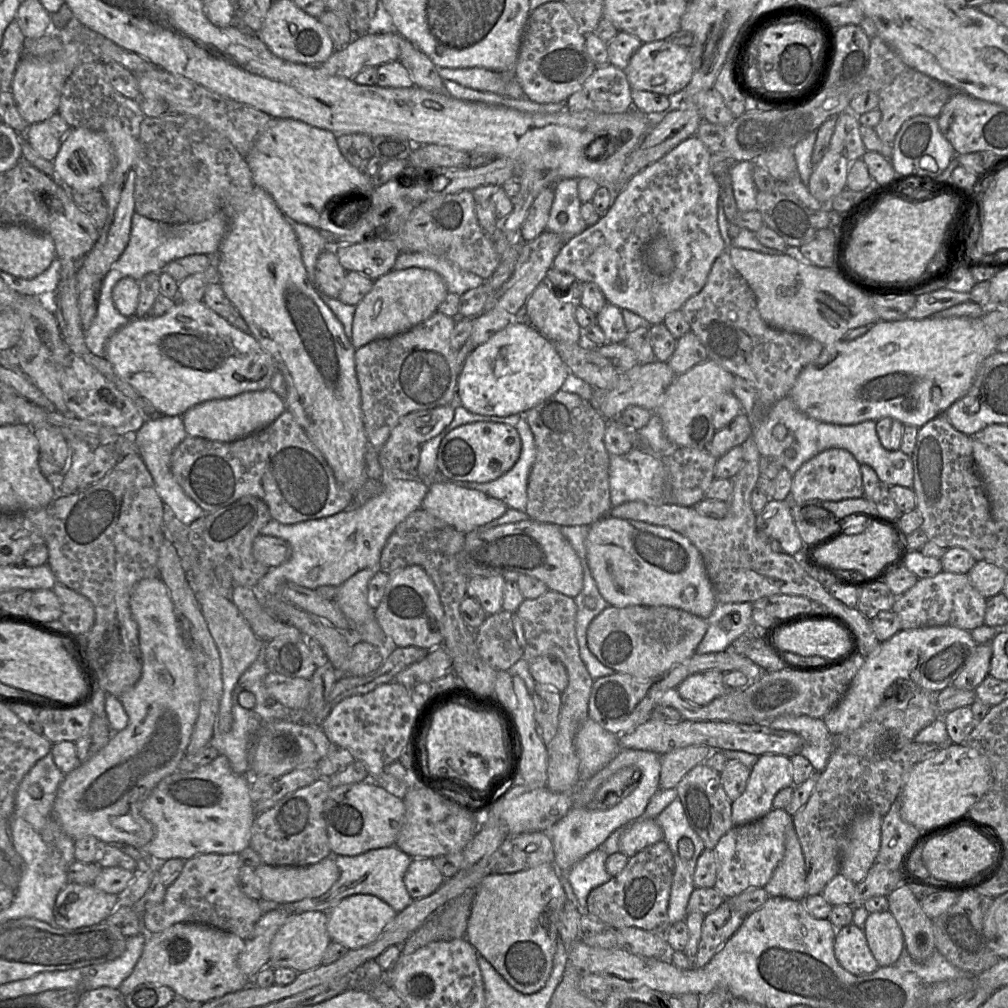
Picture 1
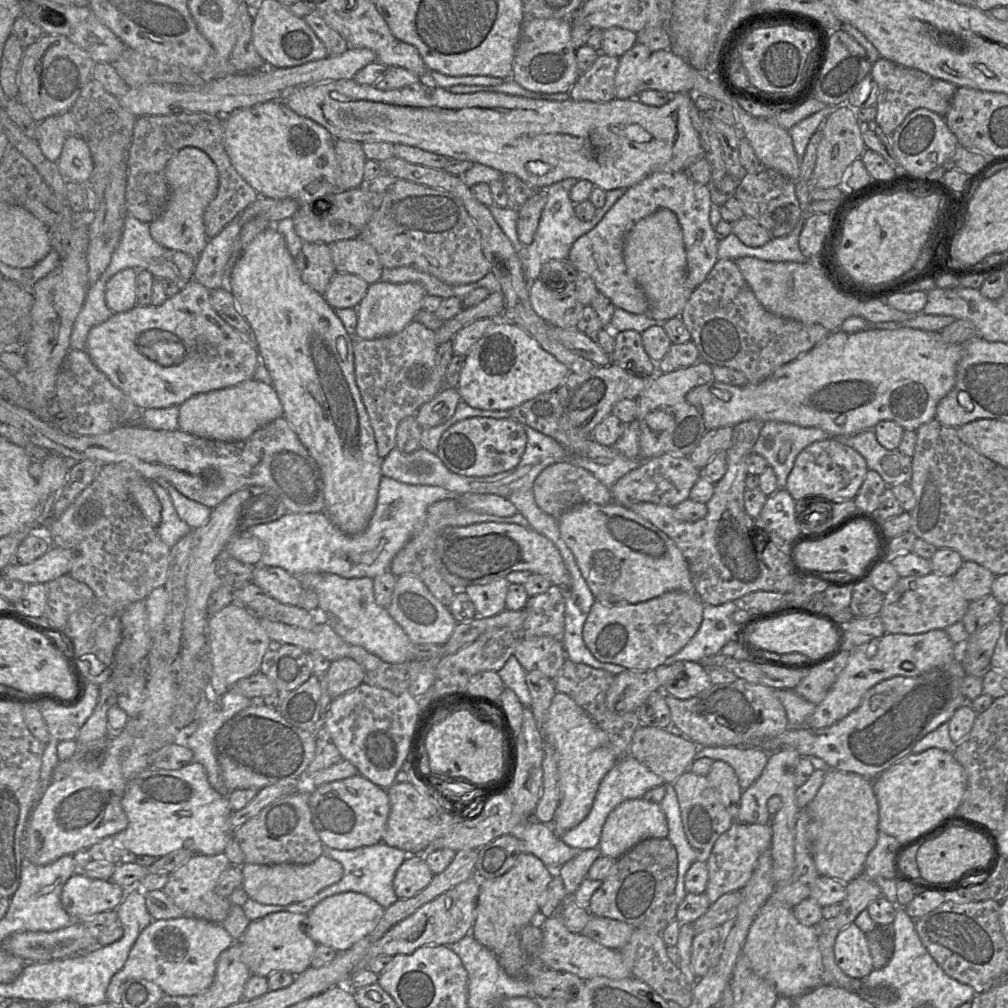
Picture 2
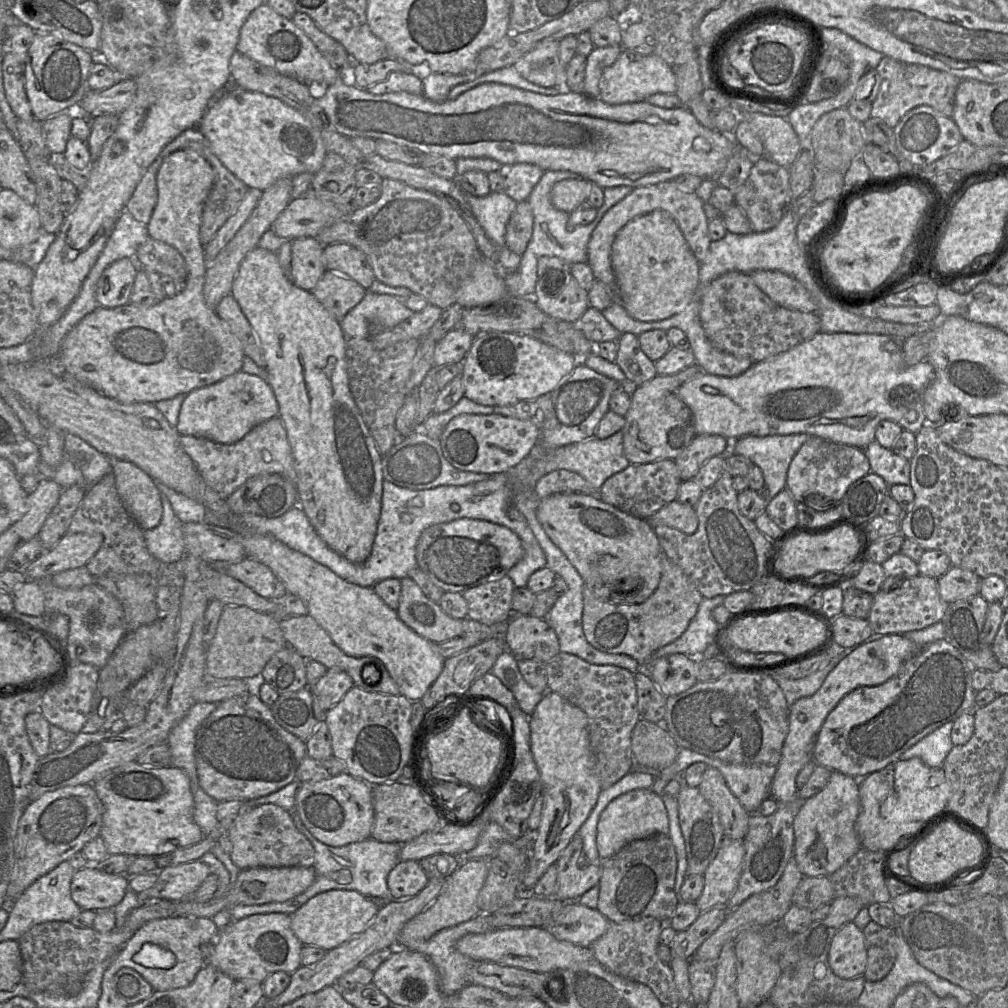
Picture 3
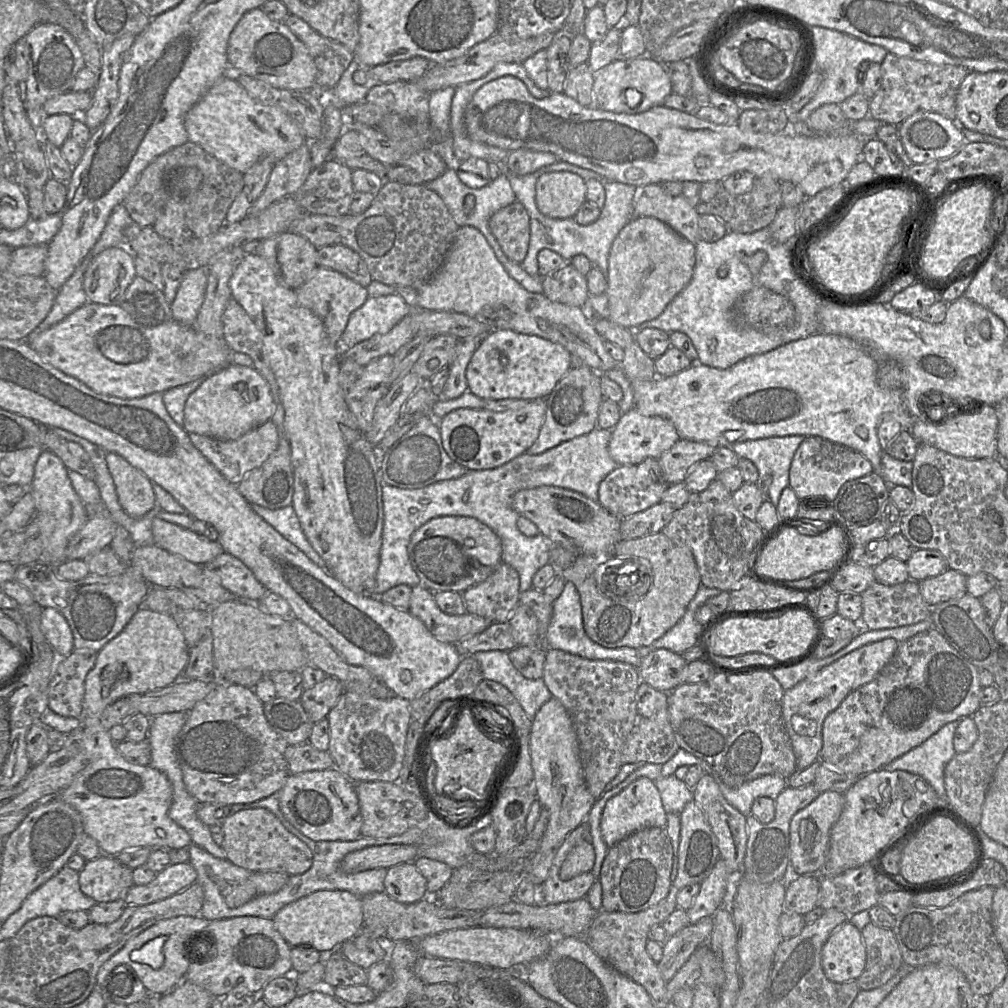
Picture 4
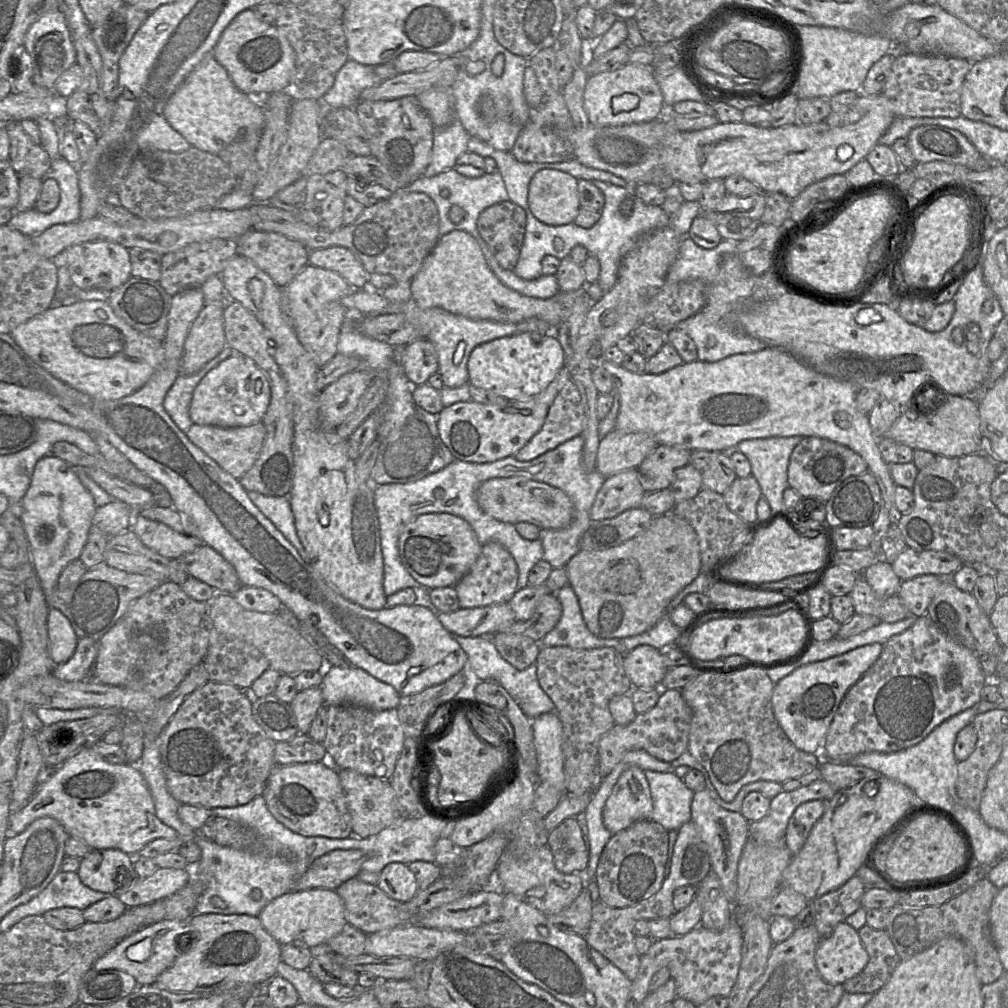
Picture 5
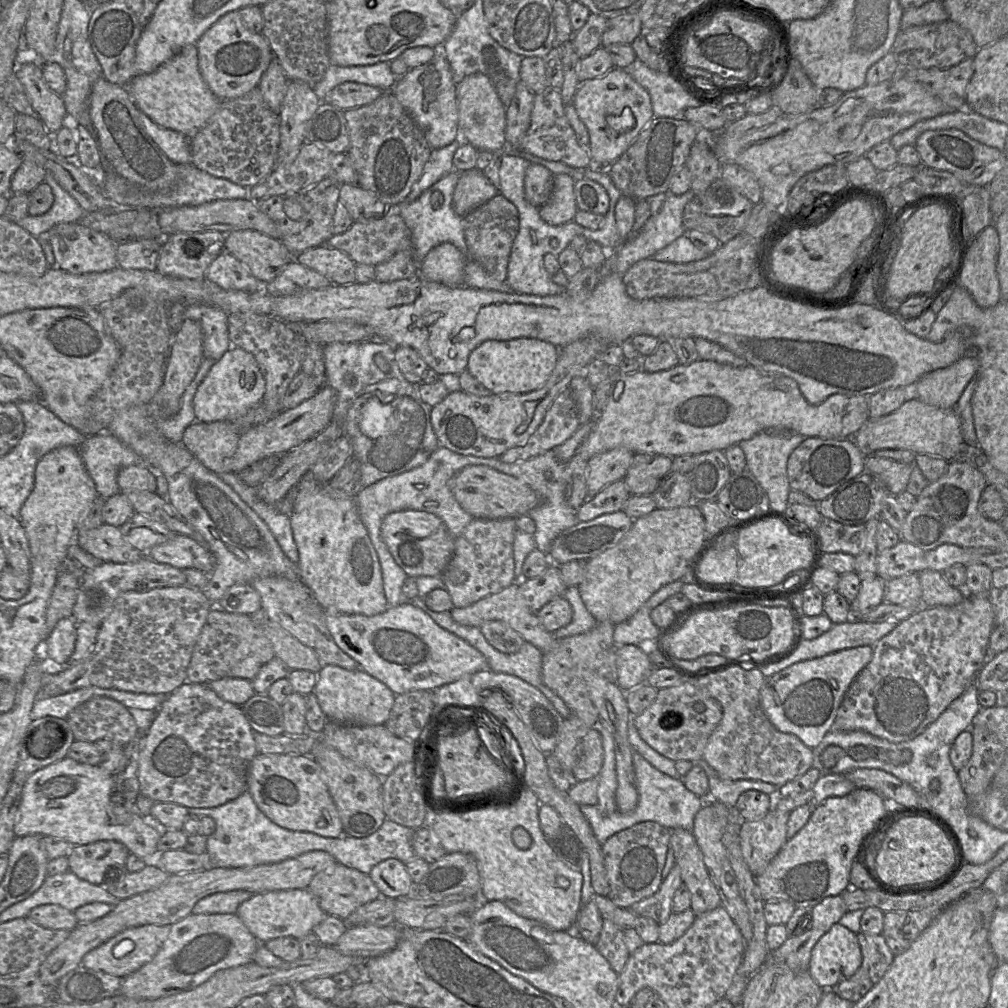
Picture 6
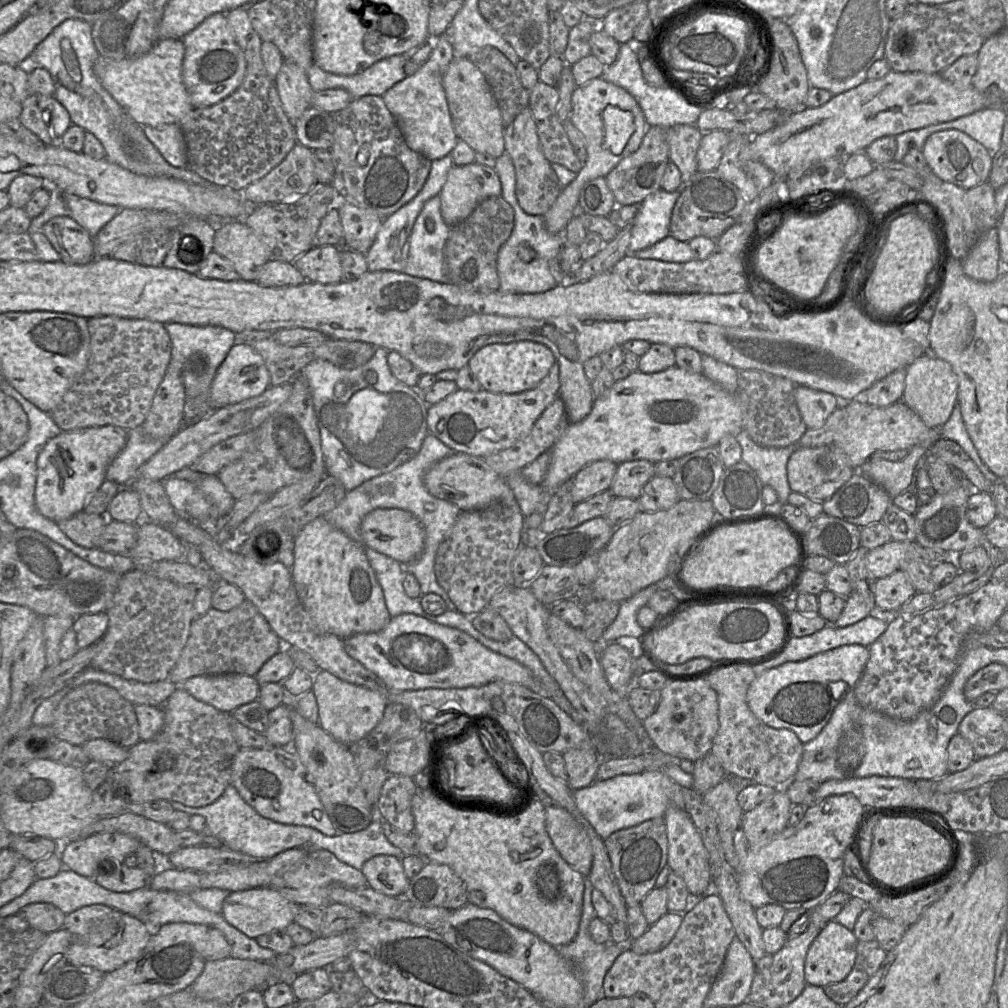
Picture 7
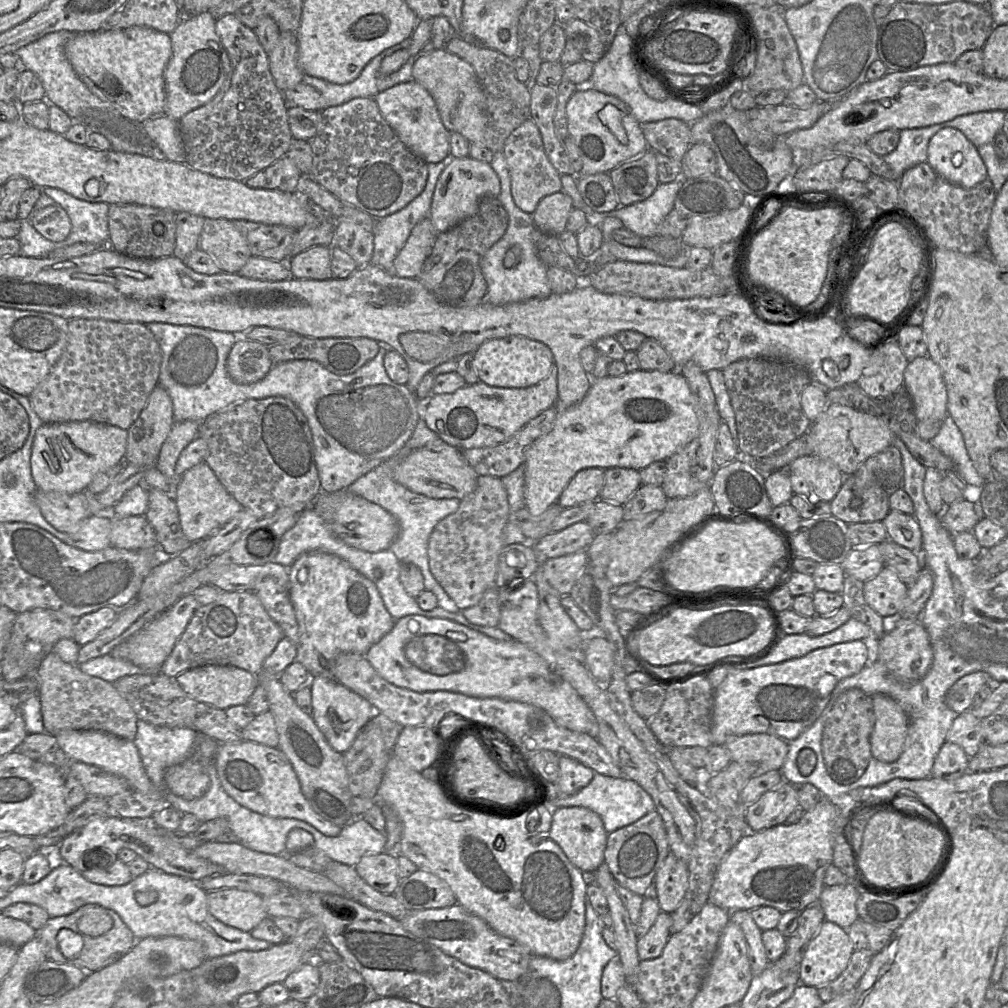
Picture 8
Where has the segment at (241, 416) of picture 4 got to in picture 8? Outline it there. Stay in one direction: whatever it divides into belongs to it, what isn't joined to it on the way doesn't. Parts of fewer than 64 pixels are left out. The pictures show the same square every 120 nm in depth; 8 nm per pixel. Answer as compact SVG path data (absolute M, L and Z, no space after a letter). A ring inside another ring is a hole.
M238 335L227 358L227 372L238 384L251 384L264 378L273 366L268 346Z

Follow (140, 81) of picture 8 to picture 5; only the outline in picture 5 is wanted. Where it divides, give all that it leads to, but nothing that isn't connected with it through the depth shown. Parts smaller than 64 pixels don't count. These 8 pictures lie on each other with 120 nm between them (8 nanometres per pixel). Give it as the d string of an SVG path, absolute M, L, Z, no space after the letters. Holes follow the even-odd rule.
M207 54L171 95L163 115L191 146L216 155L241 138L246 129L262 132L265 125L265 114L259 103L235 86L227 70L212 54Z

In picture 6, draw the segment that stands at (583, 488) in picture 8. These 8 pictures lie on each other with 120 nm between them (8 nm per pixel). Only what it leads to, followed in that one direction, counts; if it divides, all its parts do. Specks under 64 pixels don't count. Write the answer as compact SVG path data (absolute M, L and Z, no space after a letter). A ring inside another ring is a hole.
M617 447L592 456L587 463L588 497L595 496L607 485L623 480L634 453L625 447Z

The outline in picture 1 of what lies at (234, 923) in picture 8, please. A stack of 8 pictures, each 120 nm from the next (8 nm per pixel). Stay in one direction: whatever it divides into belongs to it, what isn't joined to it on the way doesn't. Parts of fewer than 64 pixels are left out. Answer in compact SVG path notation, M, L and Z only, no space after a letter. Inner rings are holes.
M355 894L341 900L328 912L327 931L332 941L355 950L374 942L397 912L377 896Z

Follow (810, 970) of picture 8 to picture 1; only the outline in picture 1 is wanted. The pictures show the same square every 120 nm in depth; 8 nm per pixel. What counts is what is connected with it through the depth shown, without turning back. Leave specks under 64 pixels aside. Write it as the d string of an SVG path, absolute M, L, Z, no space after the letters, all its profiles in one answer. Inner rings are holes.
M851 923L836 930L834 953L839 964L854 975L867 975L879 967L864 931Z

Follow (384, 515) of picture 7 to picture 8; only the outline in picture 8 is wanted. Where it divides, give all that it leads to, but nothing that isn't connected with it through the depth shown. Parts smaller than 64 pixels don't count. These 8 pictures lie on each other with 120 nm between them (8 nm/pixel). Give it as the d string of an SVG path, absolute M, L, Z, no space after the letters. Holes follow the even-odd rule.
M348 488L336 493L321 492L307 509L318 513L340 541L362 551L376 553L388 550L399 535L399 524L393 515L381 506L349 492Z

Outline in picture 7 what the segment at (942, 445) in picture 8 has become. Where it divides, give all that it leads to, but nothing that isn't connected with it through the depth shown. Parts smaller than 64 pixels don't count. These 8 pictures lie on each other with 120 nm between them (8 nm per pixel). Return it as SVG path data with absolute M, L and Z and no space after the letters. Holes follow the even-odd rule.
M955 403L949 419L939 429L939 435L942 438L953 440L957 442L969 457L977 465L983 476L989 481L995 483L1000 479L986 466L981 459L977 449L975 448L965 427L960 405Z

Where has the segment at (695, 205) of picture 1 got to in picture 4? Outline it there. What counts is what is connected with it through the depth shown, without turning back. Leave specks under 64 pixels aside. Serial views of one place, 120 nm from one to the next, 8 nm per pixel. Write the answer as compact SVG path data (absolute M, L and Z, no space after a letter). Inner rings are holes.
M659 184L635 188L633 196L634 215L657 218L690 243L702 240L699 234L699 214L683 195L671 196Z

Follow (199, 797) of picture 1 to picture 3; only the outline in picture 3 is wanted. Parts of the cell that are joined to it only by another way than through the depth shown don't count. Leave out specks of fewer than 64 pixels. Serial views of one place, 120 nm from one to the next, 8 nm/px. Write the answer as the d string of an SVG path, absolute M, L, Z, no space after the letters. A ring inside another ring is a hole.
M129 762L98 777L93 787L103 804L100 836L109 855L124 854L130 857L158 856L199 843L204 833L194 820L194 798L187 774L176 767L147 767Z

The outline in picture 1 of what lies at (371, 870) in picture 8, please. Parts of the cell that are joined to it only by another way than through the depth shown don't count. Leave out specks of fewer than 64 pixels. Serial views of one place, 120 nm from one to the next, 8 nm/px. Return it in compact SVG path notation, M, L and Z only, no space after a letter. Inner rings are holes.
M413 858L404 875L404 884L413 901L430 896L446 880L431 858Z

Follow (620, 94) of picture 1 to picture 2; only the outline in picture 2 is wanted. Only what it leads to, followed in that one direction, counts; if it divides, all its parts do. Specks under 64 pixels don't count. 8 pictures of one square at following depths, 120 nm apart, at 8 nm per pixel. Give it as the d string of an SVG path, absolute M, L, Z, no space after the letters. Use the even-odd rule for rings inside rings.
M600 53L593 65L580 74L569 90L576 101L608 102L615 99L615 76L619 58Z

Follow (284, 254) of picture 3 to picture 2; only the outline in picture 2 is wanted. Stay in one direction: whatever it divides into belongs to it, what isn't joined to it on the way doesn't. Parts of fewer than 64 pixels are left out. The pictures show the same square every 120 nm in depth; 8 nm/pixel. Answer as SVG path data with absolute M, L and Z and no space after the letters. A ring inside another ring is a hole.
M304 242L301 252L294 259L303 282L323 295L331 279L337 274L330 246L325 243Z

